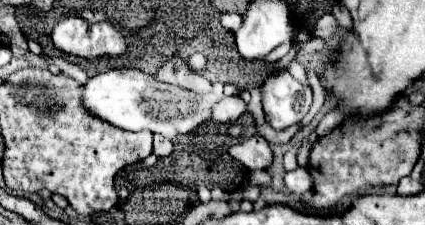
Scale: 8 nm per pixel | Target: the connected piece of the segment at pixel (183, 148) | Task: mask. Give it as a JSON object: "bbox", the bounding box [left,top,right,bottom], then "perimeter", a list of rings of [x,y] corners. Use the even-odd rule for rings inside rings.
{"bbox":[127,121,247,193],"perimeter":[[[207,121],[187,135],[175,137],[173,139],[175,149],[169,157],[161,157],[153,167],[145,167],[145,165],[139,165],[139,163],[131,165],[127,169],[129,179],[135,183],[135,187],[149,187],[157,181],[159,183],[161,181],[173,181],[173,183],[183,185],[183,187],[193,187],[193,185],[207,185],[209,189],[221,187],[221,189],[227,189],[227,193],[243,189],[247,169],[227,153],[227,149],[233,143],[237,143],[237,139],[227,133],[229,127],[231,127],[229,123]]]}

